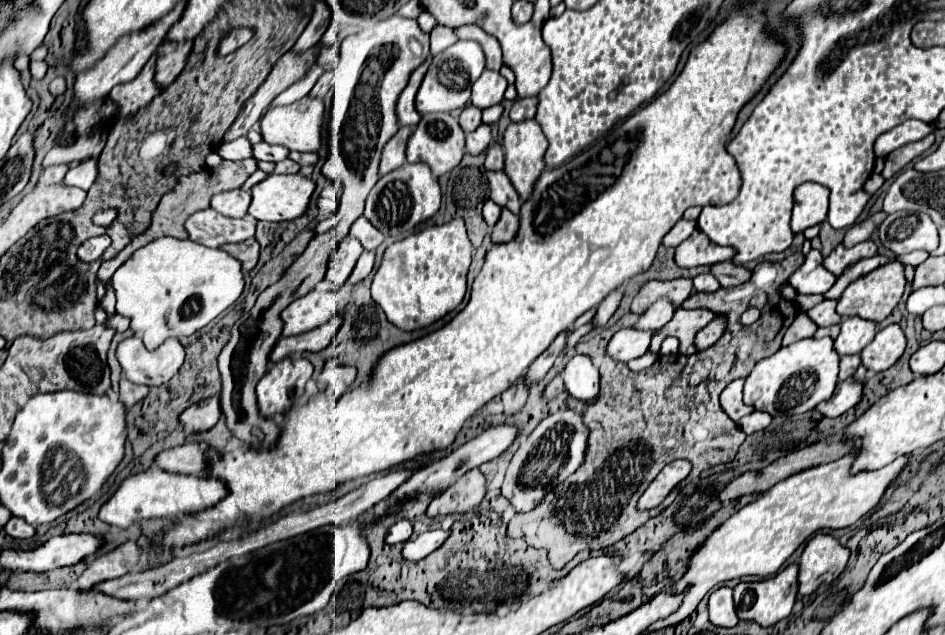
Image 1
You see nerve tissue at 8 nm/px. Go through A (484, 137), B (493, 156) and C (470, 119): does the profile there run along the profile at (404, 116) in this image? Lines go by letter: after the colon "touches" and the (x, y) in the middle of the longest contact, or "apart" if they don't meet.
A: apart
B: apart
C: apart

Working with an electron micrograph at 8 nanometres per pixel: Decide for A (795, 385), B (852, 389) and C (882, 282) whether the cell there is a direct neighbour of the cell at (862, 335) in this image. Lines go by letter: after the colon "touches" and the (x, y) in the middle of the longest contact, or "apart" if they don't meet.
A: touches (835, 348)
B: apart
C: touches (862, 318)

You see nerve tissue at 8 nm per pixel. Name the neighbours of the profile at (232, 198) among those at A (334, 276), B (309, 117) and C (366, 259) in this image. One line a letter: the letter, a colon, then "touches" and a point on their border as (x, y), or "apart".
A: apart
B: apart
C: apart

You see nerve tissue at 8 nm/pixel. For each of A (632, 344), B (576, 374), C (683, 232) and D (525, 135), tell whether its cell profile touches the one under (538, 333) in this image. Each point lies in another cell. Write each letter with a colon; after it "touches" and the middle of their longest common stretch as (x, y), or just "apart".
A: apart
B: apart
C: touches (669, 230)
D: touches (533, 185)

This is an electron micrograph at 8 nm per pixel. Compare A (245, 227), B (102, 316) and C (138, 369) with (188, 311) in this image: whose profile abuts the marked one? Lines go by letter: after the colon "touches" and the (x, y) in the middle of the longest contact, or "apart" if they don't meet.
A: touches (203, 244)
B: touches (122, 314)
C: touches (159, 344)

